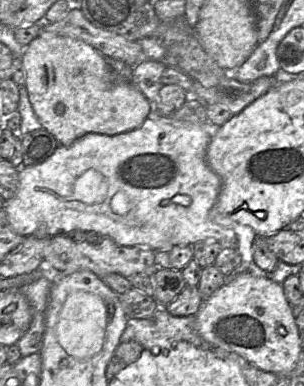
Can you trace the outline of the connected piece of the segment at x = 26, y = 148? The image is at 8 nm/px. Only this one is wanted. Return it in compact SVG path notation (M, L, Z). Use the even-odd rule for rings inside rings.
M44 128L26 133L21 137L22 166L34 166L44 162L60 145Z

